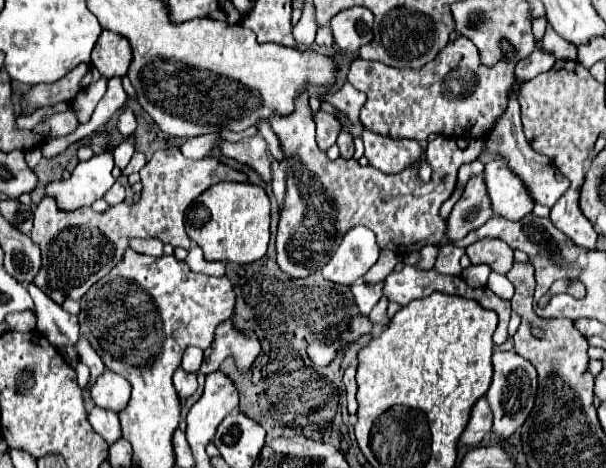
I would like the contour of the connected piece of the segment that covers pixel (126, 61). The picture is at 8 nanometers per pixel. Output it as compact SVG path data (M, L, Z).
M103 30L101 38L97 40L91 56L95 68L103 78L123 78L129 72L131 66L131 44L127 38L115 32Z

